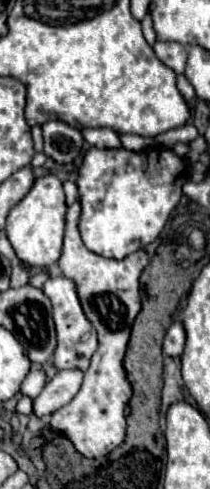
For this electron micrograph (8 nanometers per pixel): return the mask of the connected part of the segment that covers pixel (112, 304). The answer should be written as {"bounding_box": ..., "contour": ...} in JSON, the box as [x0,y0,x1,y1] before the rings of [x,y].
{"bounding_box":[51,201,149,459],"contour":[[[75,201],[67,211],[67,229],[59,267],[65,277],[75,281],[81,307],[99,335],[99,349],[91,357],[89,369],[83,373],[83,383],[77,395],[51,415],[51,427],[65,435],[81,455],[99,459],[109,455],[125,439],[125,407],[133,395],[133,389],[123,367],[123,357],[133,321],[141,309],[139,275],[149,263],[149,255],[145,249],[141,249],[117,261],[89,251],[79,235],[79,215],[81,205]]]}

